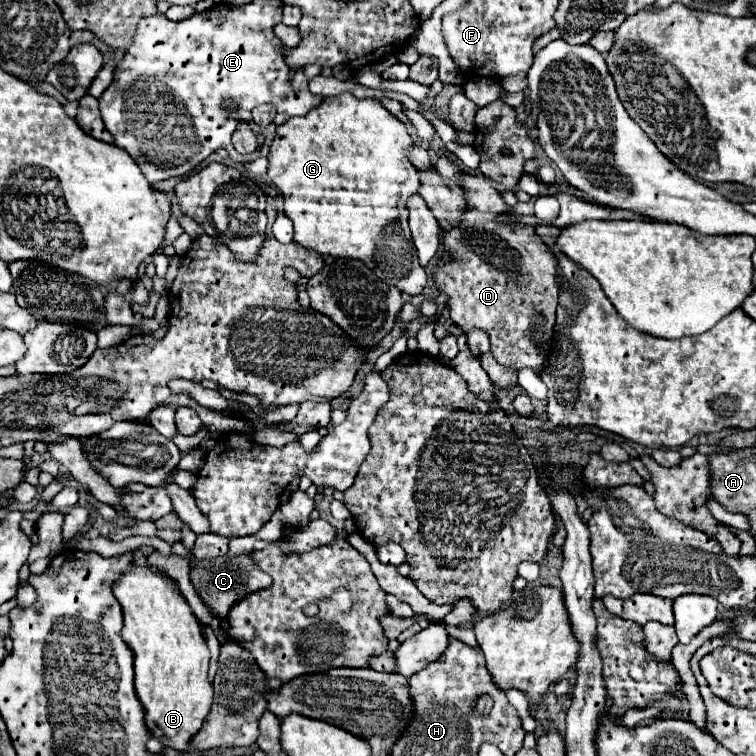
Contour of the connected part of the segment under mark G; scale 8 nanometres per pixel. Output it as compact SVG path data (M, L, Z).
M341 93L335 97L325 97L321 105L311 109L303 117L287 119L277 127L275 139L269 153L269 181L279 187L285 199L285 215L295 225L293 241L321 255L361 259L371 269L377 271L387 283L393 283L399 291L407 295L417 295L427 283L425 269L419 263L417 251L411 241L411 231L407 225L405 195L419 191L419 171L407 159L407 151L413 147L405 125L393 117L381 101L371 97L357 99L353 93Z

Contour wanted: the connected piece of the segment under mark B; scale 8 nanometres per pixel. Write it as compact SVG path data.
M133 565L127 569L125 575L113 583L113 595L123 607L125 625L121 637L135 657L135 691L145 707L145 723L155 737L161 737L165 747L187 751L187 741L201 729L201 723L209 713L209 703L213 703L213 687L207 679L209 647L205 643L201 623L181 593L179 583L147 565Z

